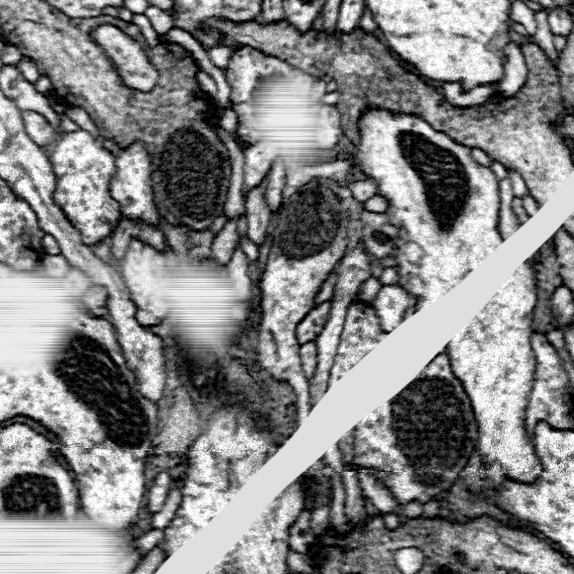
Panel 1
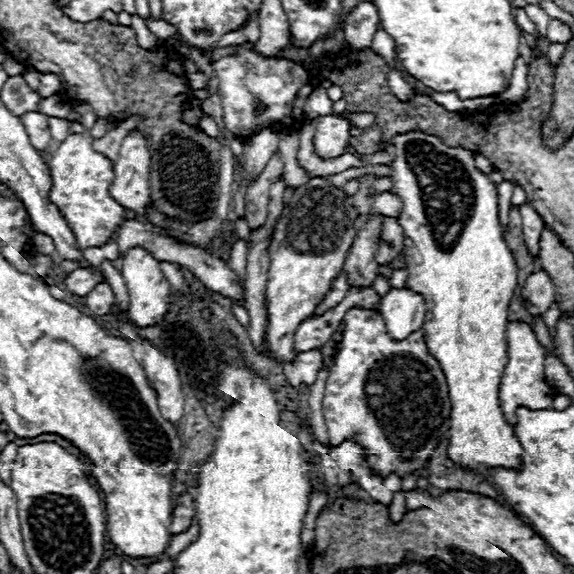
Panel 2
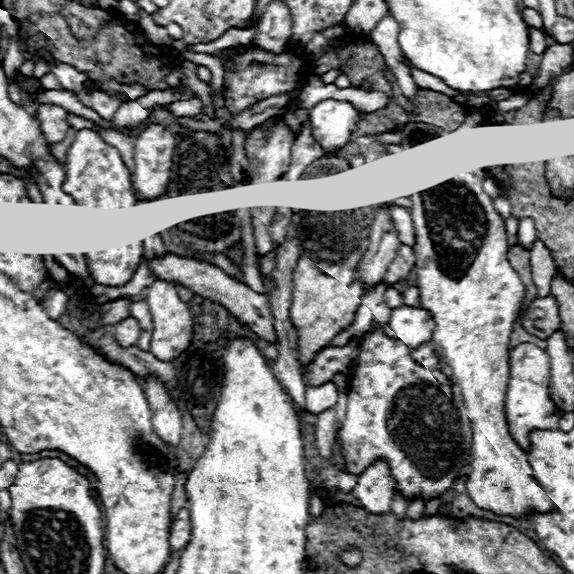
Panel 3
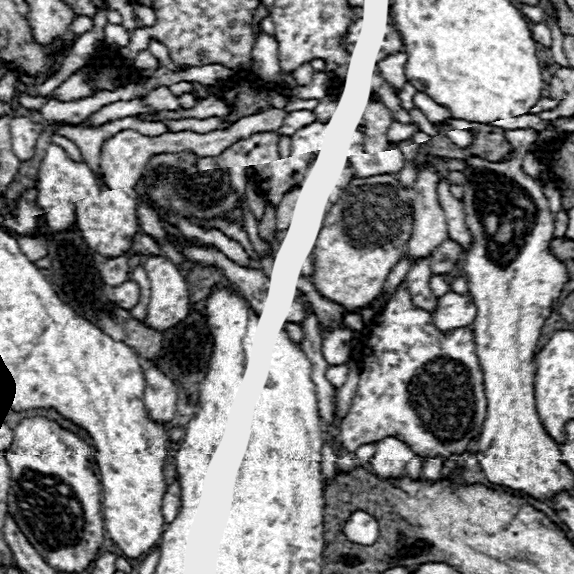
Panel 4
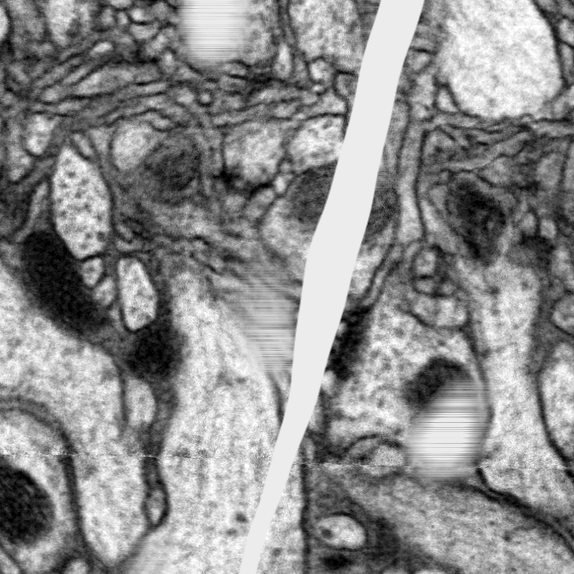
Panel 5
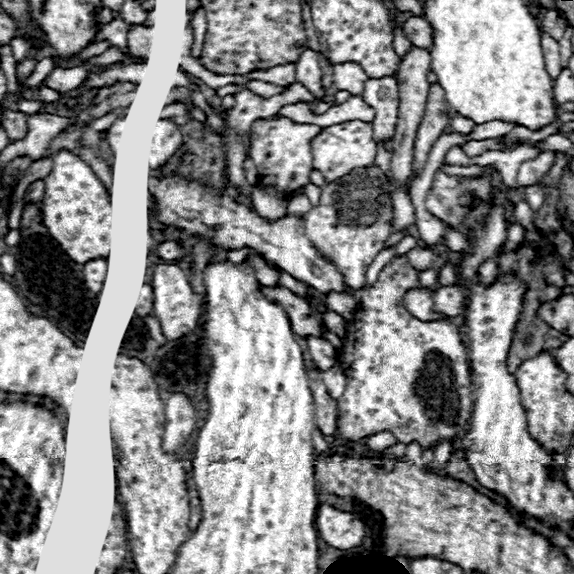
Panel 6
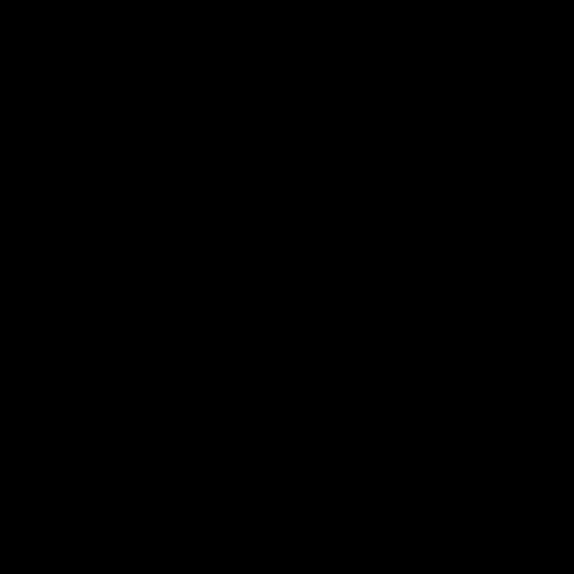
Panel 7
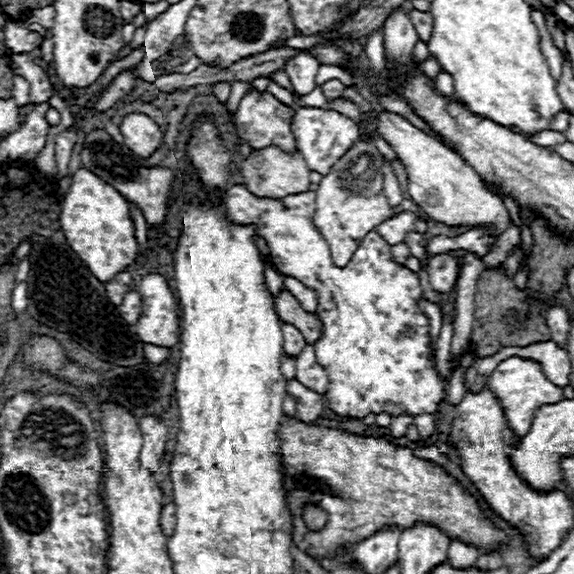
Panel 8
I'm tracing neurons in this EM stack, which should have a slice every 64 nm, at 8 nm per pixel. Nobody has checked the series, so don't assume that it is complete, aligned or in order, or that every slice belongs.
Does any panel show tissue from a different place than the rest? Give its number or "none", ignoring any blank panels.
none

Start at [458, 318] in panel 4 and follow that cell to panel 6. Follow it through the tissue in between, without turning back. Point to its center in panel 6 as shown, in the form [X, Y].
[450, 301]

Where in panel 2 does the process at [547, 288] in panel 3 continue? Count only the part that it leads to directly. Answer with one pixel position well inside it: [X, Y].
[532, 223]

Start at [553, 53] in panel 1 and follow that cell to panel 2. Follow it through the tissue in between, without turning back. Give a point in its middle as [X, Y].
[540, 17]

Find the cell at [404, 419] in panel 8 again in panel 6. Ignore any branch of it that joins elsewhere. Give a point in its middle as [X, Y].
[413, 454]

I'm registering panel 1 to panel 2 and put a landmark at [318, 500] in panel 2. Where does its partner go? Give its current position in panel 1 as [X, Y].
[316, 501]

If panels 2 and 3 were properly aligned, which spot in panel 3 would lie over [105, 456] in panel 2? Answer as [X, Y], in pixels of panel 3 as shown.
[104, 473]

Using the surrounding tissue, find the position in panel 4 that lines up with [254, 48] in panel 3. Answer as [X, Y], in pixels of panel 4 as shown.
[241, 70]

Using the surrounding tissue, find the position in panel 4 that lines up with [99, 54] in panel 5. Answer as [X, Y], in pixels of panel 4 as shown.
[78, 57]

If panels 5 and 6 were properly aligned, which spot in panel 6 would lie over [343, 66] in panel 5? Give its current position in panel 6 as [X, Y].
[372, 72]

